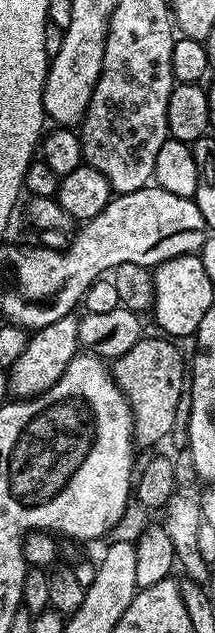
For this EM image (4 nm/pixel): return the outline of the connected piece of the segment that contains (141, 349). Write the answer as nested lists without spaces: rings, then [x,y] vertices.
[[[168,338],[142,339],[112,364],[113,380],[124,393],[133,411],[133,438],[138,444],[149,447],[166,438],[175,421],[175,409],[183,384],[187,363],[173,341]]]

